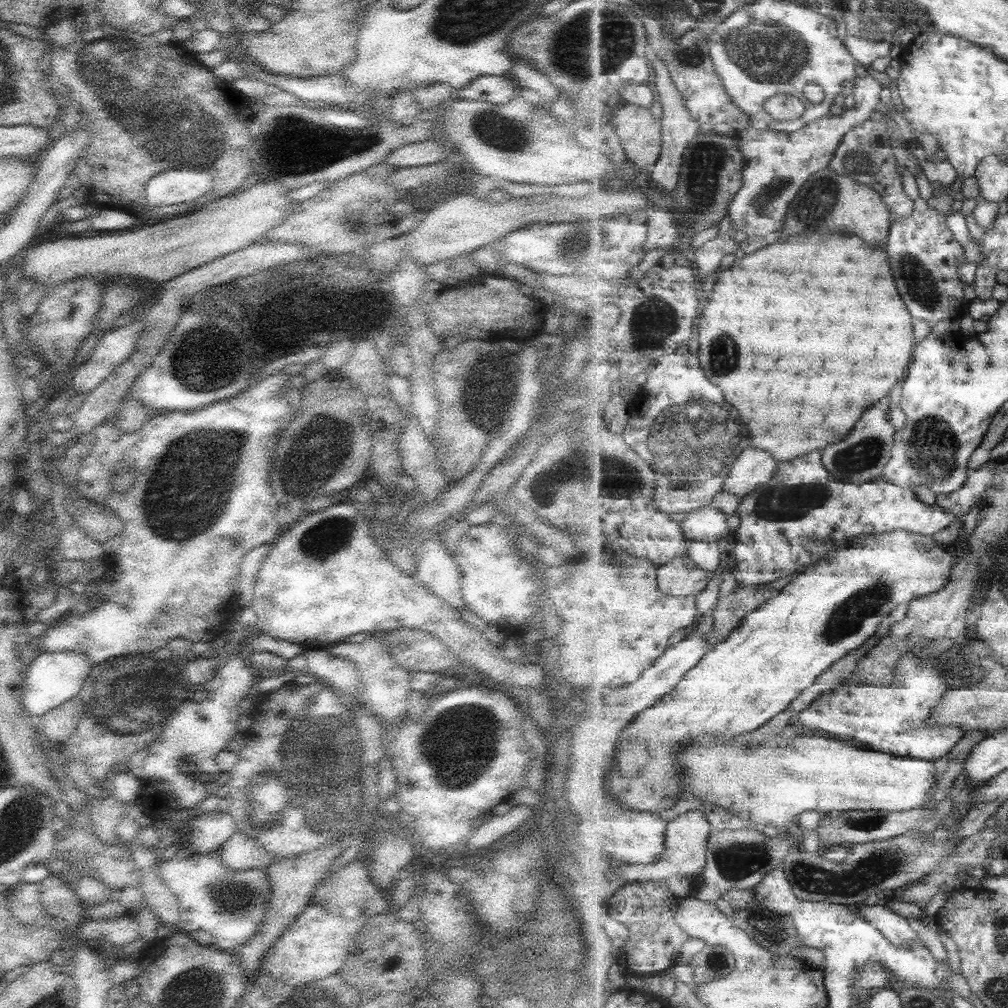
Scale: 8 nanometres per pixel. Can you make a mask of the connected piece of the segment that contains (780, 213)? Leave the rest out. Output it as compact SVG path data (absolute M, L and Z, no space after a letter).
M869 74L864 78L858 78L855 84L853 96L857 104L852 111L826 116L793 133L776 129L765 131L752 126L750 130L737 132L736 136L744 155L748 158L748 164L744 170L744 186L734 196L729 208L733 230L740 230L748 236L764 236L770 240L782 232L786 226L790 205L810 177L830 167L846 134L869 121L878 108L882 108L880 96L885 85L880 80Z

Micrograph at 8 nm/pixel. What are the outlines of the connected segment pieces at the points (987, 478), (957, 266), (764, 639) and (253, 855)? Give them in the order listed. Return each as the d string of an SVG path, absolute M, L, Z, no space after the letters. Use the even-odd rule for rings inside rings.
M992 460L978 470L971 471L969 481L960 490L950 494L938 494L937 503L946 510L964 517L974 506L983 503L986 492L994 486L996 461Z
M918 198L916 211L910 217L896 218L886 239L886 250L890 254L890 265L894 268L894 278L898 278L898 288L902 290L902 296L906 298L906 304L913 312L915 318L926 320L932 327L940 320L961 320L964 314L968 314L968 307L964 306L966 300L966 284L961 280L961 267L967 263L966 248L958 242L953 230L950 230L946 213L930 206L929 200Z
M894 531L892 533L884 533L881 535L866 535L864 537L858 537L858 541L852 541L847 548L838 550L837 552L830 551L830 555L824 557L823 562L810 566L807 570L798 572L798 577L792 579L792 583L784 587L780 594L776 595L774 599L770 599L770 602L764 604L762 608L748 614L742 625L738 627L729 637L728 640L721 642L719 645L715 645L714 648L706 655L700 664L690 670L684 677L684 680L677 686L676 690L667 694L656 706L644 710L629 726L630 730L626 729L622 734L621 740L621 754L619 755L618 766L615 767L615 772L609 777L609 792L614 799L618 799L623 806L630 808L631 810L638 812L650 812L661 813L666 809L673 807L680 799L682 799L682 786L684 782L680 782L678 778L678 762L681 762L681 756L683 752L680 752L680 748L684 744L690 744L690 742L697 742L700 737L704 735L716 735L716 737L724 737L725 739L732 739L734 737L740 737L744 733L750 734L752 730L758 730L760 726L768 724L772 718L776 718L776 714L784 712L806 688L810 688L812 684L816 684L816 680L826 674L838 660L846 658L852 650L858 650L862 648L872 636L876 636L876 632L882 624L884 618L888 618L892 614L892 610L896 610L900 604L906 604L906 602L916 601L919 598L927 597L928 595L937 593L938 591L946 588L946 585L950 584L953 576L953 570L958 559L958 552L956 549L949 549L942 546L934 537L913 533L910 531Z
M236 832L221 847L222 862L232 871L258 869L272 861L270 852L266 852L258 838L242 832Z

